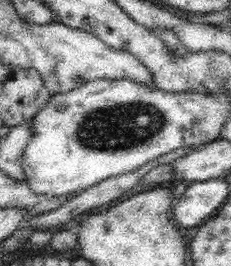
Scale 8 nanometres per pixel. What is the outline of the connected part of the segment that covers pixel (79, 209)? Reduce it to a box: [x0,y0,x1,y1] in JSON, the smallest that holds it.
[30,144,204,229]

